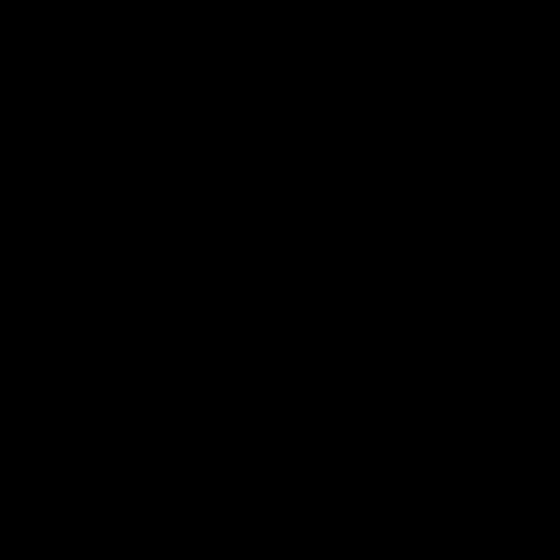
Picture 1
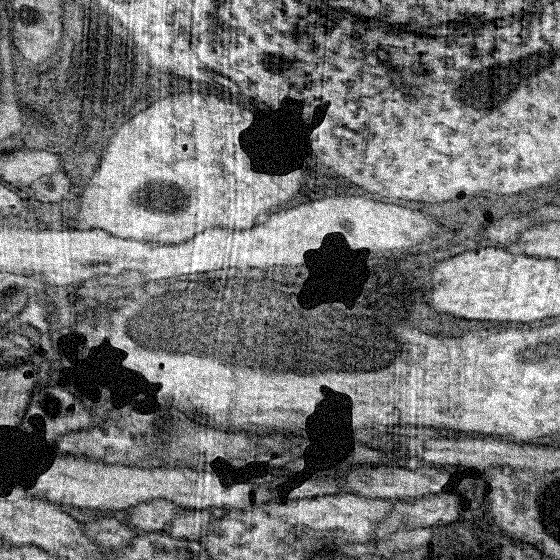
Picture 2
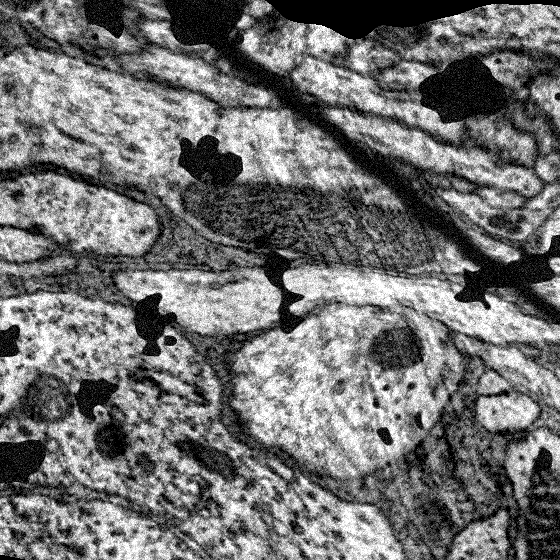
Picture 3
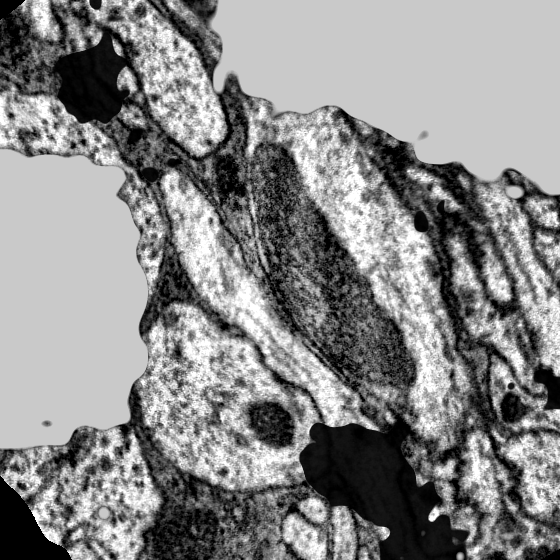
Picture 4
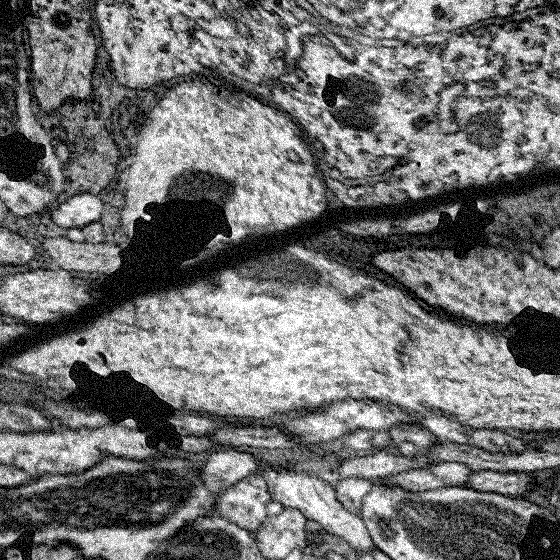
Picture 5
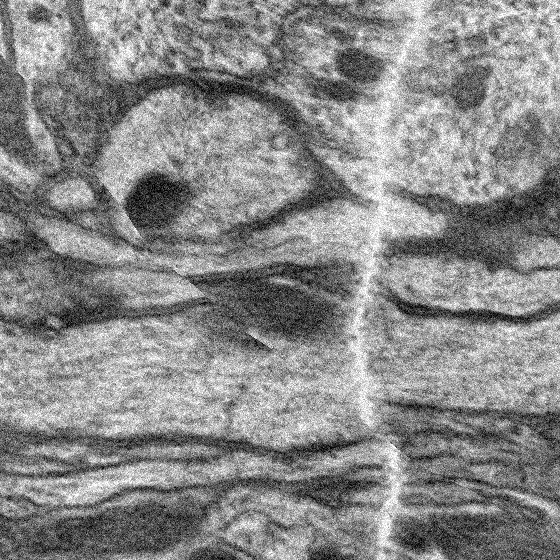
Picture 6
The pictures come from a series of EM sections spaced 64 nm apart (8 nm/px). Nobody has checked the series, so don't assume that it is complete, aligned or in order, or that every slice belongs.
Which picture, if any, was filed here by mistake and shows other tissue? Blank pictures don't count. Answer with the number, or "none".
none

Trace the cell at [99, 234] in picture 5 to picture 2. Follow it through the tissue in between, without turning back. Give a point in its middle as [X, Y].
[47, 189]

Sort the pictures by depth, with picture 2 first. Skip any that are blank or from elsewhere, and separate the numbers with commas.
2, 4, 3, 6, 5

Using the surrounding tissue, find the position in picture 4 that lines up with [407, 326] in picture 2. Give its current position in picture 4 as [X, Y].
[246, 149]

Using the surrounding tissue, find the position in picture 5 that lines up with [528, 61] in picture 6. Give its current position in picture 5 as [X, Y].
[541, 103]

